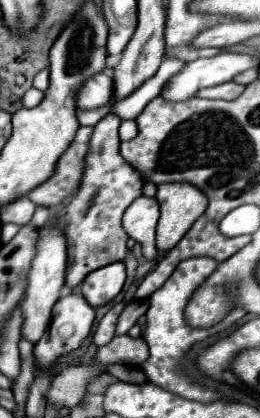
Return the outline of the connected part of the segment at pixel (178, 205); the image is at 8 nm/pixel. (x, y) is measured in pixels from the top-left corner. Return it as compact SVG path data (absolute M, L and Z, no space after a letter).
M190 183L160 185L156 199L160 203L156 247L158 253L166 255L186 235L194 221L206 211L208 199Z

